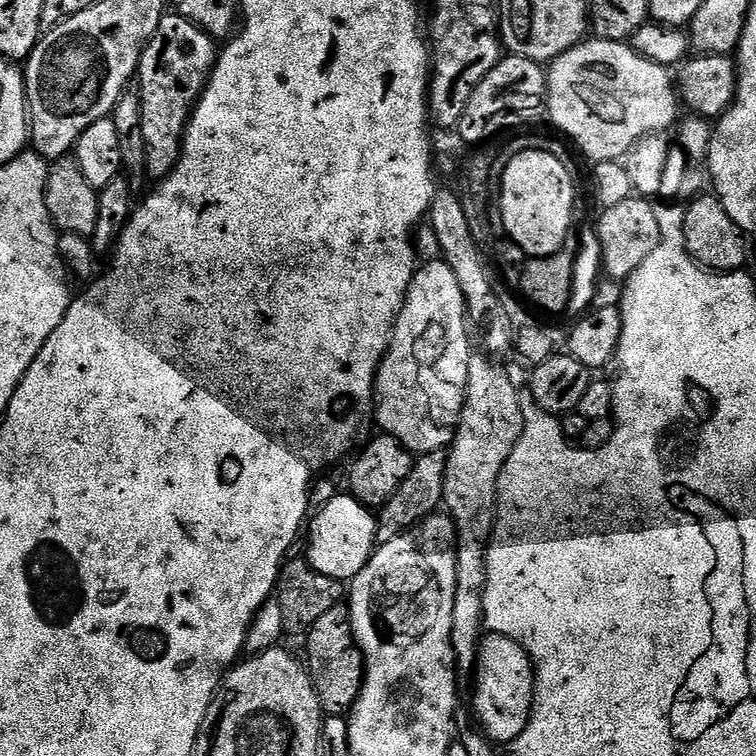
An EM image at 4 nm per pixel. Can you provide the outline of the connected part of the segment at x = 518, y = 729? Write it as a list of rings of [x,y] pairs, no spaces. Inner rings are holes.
[[[493,632],[485,635],[477,647],[475,676],[476,697],[472,704],[480,719],[479,731],[489,741],[507,746],[514,738],[518,738],[518,734],[522,734],[522,730],[526,730],[532,713],[532,699],[536,693],[536,672],[532,669],[532,659],[521,644]]]

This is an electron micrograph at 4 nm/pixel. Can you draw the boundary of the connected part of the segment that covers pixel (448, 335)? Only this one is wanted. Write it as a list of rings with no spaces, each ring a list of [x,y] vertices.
[[[432,258],[421,263],[412,276],[408,296],[400,307],[396,327],[392,330],[392,343],[376,373],[374,405],[381,433],[393,436],[413,454],[439,452],[451,445],[464,408],[464,395],[468,389],[468,375],[474,359],[472,340],[468,337],[470,319],[465,307],[462,286],[458,276],[443,258]]]

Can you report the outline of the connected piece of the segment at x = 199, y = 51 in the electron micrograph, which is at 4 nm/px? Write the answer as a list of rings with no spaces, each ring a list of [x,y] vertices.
[[[166,14],[160,20],[155,34],[148,39],[144,51],[140,54],[138,84],[140,80],[140,136],[144,139],[144,156],[148,159],[148,172],[155,178],[167,177],[180,157],[180,146],[184,129],[188,127],[188,118],[212,74],[212,66],[218,55],[213,37],[193,21],[179,14]]]

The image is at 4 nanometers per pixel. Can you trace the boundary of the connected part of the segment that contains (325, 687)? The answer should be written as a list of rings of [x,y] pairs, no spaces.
[[[338,603],[330,610],[326,610],[326,614],[322,614],[322,618],[318,618],[318,622],[314,622],[314,626],[308,629],[306,639],[308,639],[306,664],[312,673],[312,684],[316,687],[321,709],[328,716],[344,716],[351,713],[364,685],[364,654],[356,645],[356,636],[352,632],[352,617],[349,609],[343,603]]]

